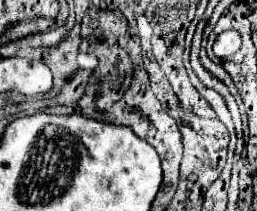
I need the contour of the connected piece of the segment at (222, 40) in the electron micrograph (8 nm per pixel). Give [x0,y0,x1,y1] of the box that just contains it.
[213,30,241,58]

